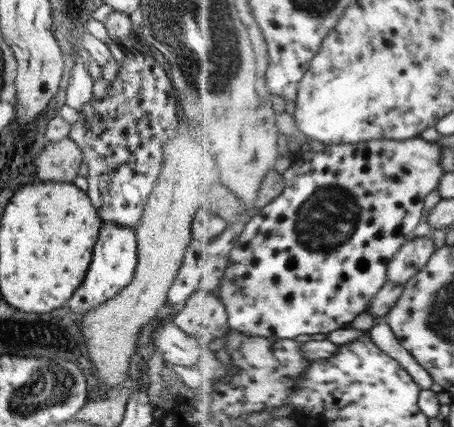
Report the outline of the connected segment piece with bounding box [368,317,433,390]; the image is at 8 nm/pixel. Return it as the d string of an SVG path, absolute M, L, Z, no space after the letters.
M384 317L373 318L373 325L368 333L373 340L373 344L379 350L383 350L385 354L389 354L391 358L395 358L413 376L413 380L419 384L419 388L422 390L430 389L433 383L431 374L418 364L417 360L399 343Z

